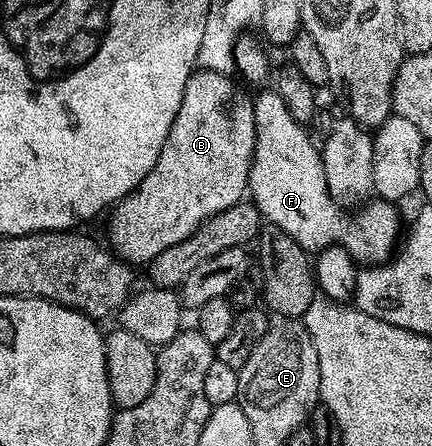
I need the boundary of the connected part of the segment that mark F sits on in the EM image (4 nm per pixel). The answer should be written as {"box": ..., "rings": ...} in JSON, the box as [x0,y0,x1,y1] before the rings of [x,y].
{"box":[248,91,400,267],"rings":[[[277,91],[255,96],[253,103],[256,147],[248,197],[263,218],[280,227],[280,231],[288,231],[288,235],[307,251],[321,251],[330,245],[338,245],[353,261],[366,267],[387,260],[400,241],[398,213],[394,210],[397,208],[389,201],[374,199],[363,204],[355,217],[345,213],[342,210],[345,208],[330,194],[319,146],[310,142],[307,126],[288,115],[288,107],[284,107],[284,99],[280,99]]]}

